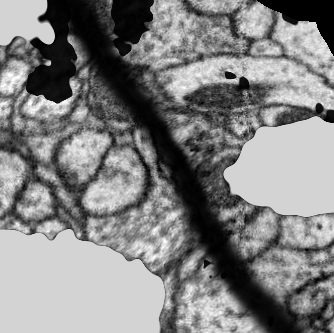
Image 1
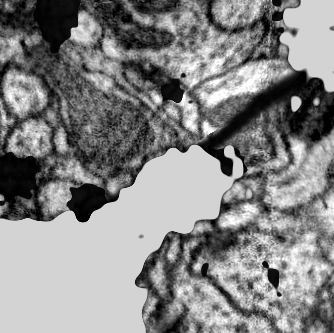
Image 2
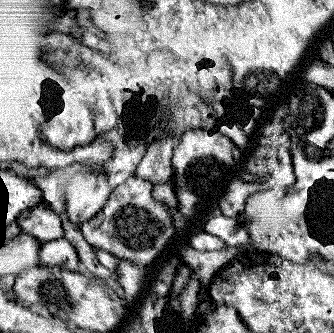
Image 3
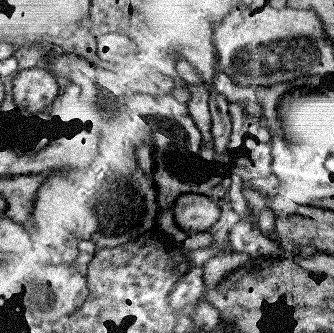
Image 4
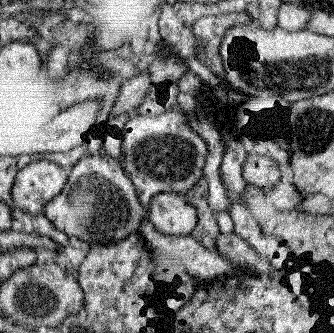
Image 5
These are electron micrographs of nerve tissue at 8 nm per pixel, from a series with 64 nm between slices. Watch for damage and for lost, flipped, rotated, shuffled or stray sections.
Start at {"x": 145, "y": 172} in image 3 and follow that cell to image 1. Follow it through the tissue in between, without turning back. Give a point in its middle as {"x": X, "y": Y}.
{"x": 139, "y": 244}

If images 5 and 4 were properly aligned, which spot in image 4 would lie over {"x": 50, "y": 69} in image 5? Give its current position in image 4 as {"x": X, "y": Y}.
{"x": 64, "y": 87}

